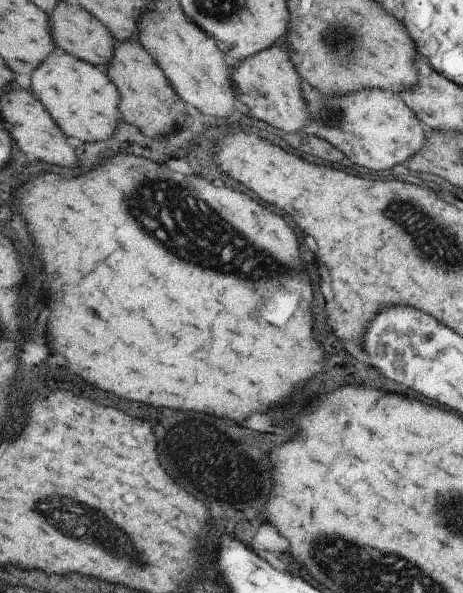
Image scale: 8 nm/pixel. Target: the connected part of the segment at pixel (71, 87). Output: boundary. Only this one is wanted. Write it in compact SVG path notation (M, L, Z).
M61 49L51 50L51 56L43 64L39 64L35 72L30 74L28 90L47 108L49 116L57 122L63 134L73 136L85 142L103 142L111 138L115 132L115 124L120 120L117 112L119 97L117 89L102 69L93 66Z

